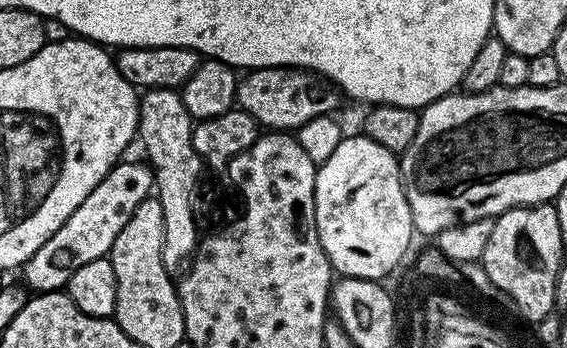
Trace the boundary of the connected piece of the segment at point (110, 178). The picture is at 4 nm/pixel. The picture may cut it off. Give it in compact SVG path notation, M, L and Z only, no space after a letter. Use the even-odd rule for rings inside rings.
M119 161L118 165L110 169L96 188L68 216L66 223L61 226L51 238L46 239L43 246L38 247L36 253L22 268L25 285L34 292L49 293L63 289L71 278L71 273L81 265L91 260L107 257L116 244L116 236L120 236L120 228L132 220L132 212L136 212L138 205L144 199L151 197L154 190L154 171L145 161Z

